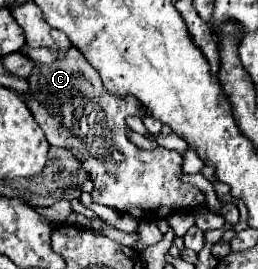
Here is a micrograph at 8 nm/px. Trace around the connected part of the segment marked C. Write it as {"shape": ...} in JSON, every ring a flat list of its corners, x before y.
{"shape":[[70,47,68,51,44,51,44,49,24,49,24,51,36,63,36,71,32,71,32,75,28,77,32,95,22,95,22,99,26,101,36,123,44,131,46,141,54,147,68,149,74,155,74,159,80,161,82,169,88,173,88,177,94,183,92,189,94,203,112,207,120,213,128,213,138,221,160,221,174,211,182,209,194,211,196,207,204,205,204,193,198,187,180,181,182,155,178,151,166,147,158,147,158,151,142,151,128,141,126,137,128,127,124,119,129,116,144,118,149,112,138,99,112,97,102,85,98,71,84,59,84,55,76,47]]}

